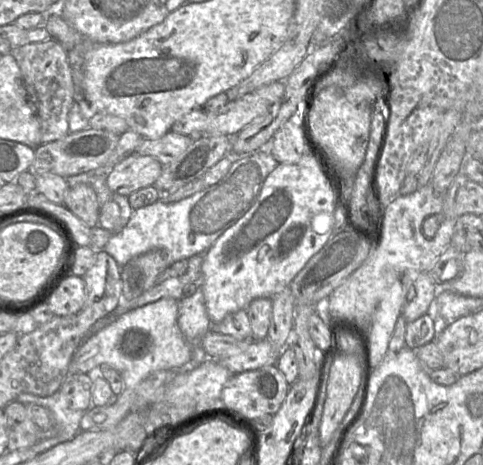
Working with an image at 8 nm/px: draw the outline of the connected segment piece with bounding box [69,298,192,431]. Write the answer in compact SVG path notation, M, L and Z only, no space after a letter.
M162 298L123 313L83 340L69 364L69 373L97 373L101 365L108 365L121 374L124 389L113 405L91 406L86 410L80 422L80 431L108 430L116 426L131 410L135 401L136 387L150 374L159 370L183 370L192 367L192 344L186 340L178 325L178 309L179 300Z

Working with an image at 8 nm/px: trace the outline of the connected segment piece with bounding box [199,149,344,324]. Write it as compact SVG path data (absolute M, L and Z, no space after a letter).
M308 149L299 162L295 164L280 163L266 178L257 200L247 213L238 222L229 227L203 254L199 286L204 294L205 305L211 323L217 324L228 315L247 309L254 299L264 297L272 298L286 287L289 287L292 280L304 268L309 259L322 249L334 234L342 229L344 229L344 224L341 209L335 203L333 191L322 173L316 158Z

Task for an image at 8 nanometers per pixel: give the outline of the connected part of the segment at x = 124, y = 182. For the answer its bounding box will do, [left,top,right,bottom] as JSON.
[106,152,163,196]

